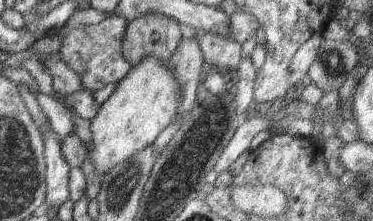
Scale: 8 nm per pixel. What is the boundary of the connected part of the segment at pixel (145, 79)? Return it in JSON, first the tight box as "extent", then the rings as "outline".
{"extent":[89,58,180,177],"outline":[[[146,58],[132,66],[91,120],[93,140],[89,149],[95,172],[103,177],[113,167],[131,160],[133,155],[138,155],[145,147],[153,146],[157,137],[175,121],[179,105],[180,90],[168,63],[161,64],[154,58]]]}

